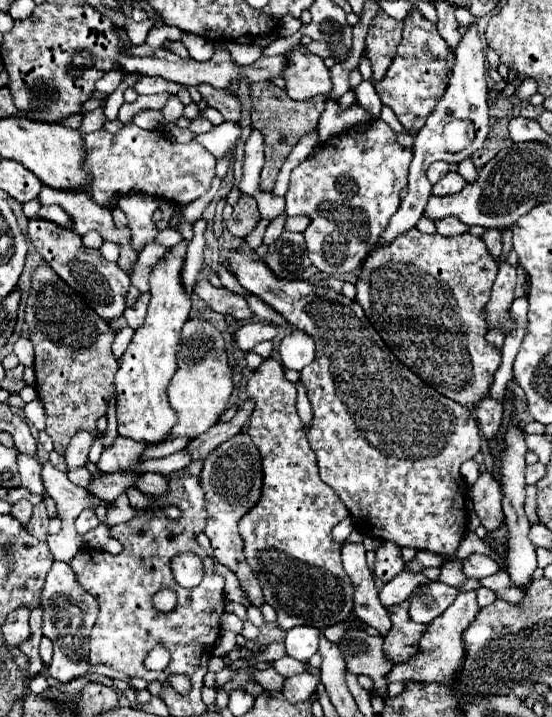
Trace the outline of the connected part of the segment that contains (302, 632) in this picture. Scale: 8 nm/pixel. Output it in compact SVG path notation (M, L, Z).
M293 627L291 631L287 631L287 637L285 637L287 655L291 655L301 663L307 663L317 653L317 645L319 645L317 635L319 635L319 629L315 627Z

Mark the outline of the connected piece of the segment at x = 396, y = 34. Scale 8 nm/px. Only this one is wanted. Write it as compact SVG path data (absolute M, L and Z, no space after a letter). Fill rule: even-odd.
M379 11L369 27L367 49L365 49L373 67L371 83L377 83L385 77L385 71L395 57L395 49L399 41L401 41L399 23L383 23L383 11Z

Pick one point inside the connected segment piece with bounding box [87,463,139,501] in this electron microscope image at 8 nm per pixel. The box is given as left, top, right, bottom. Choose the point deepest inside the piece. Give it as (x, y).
(104, 485)

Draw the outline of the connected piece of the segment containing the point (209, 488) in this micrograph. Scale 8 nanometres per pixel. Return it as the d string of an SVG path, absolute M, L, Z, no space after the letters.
M237 433L233 439L221 443L205 459L201 471L201 487L207 503L205 535L211 541L213 553L219 559L219 563L229 567L239 577L243 589L247 591L247 597L251 599L251 605L259 607L263 603L263 593L253 571L247 567L247 561L243 557L243 541L237 531L237 521L257 503L261 495L261 457L247 433Z

